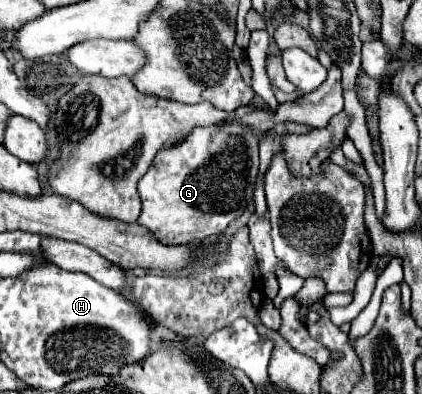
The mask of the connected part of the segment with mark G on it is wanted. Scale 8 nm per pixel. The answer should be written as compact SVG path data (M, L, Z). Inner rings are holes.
M333 66L319 90L293 104L279 104L275 116L269 114L269 110L247 104L239 106L233 112L233 118L219 126L195 126L181 142L161 148L145 176L139 180L137 190L143 210L137 222L151 230L161 244L183 244L219 234L229 222L239 218L253 200L255 180L259 176L259 140L265 130L281 128L285 120L325 128L341 110L341 70Z

